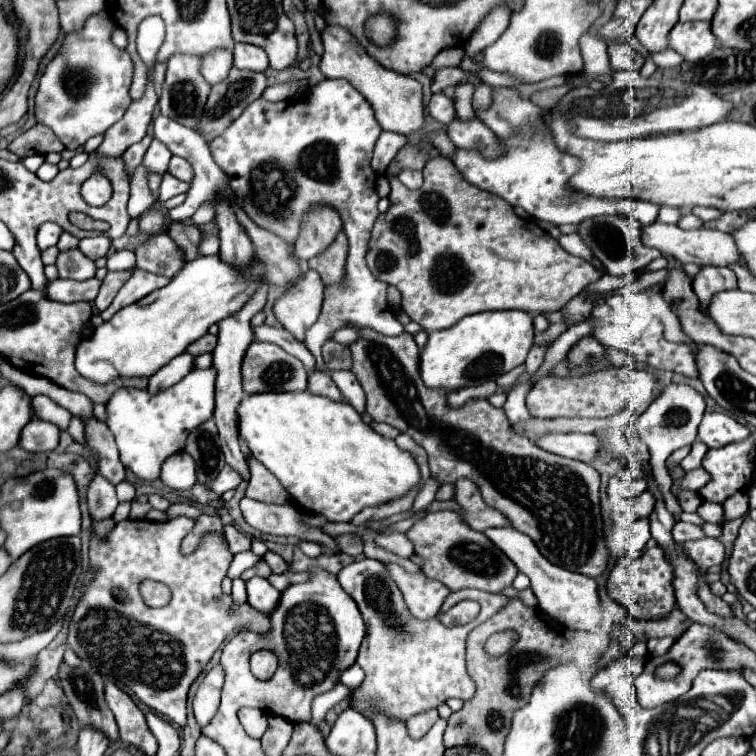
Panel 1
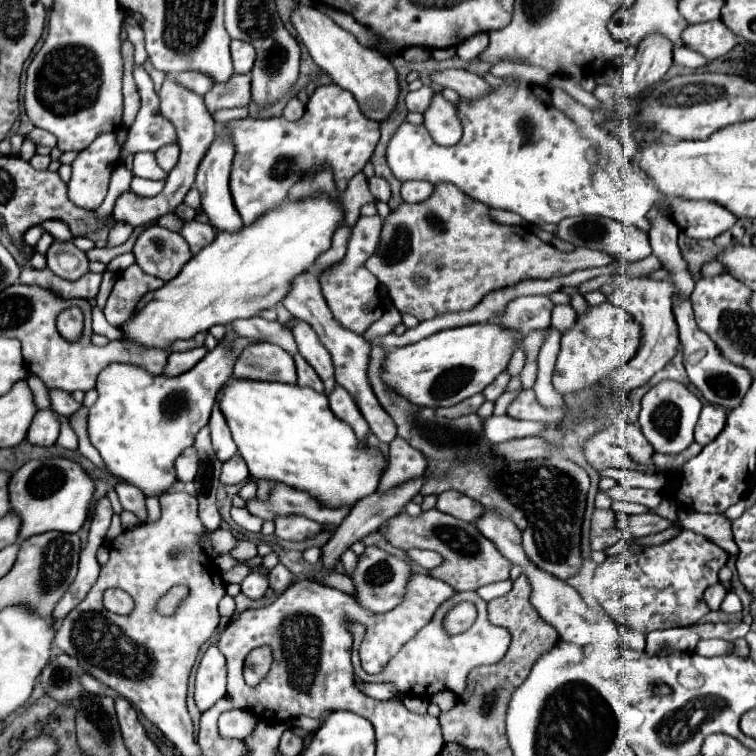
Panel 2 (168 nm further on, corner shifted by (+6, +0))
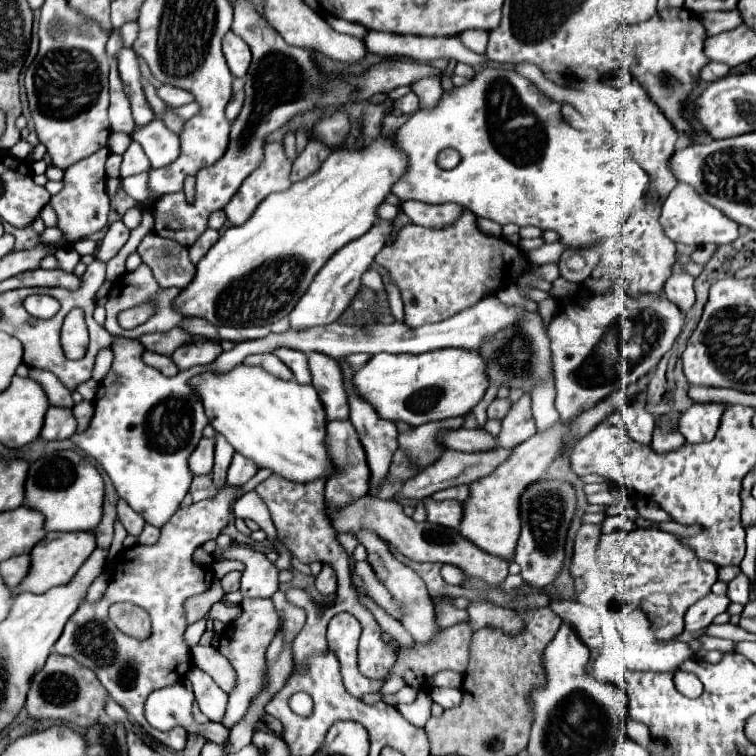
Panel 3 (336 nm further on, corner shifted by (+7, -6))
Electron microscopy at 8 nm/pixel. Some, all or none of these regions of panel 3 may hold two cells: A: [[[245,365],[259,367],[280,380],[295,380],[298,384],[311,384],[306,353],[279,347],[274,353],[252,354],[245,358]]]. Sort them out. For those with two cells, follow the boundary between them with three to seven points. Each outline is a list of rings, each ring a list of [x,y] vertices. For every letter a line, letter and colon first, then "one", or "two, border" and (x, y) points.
A: two, border (273, 353), (290, 369), (294, 379)

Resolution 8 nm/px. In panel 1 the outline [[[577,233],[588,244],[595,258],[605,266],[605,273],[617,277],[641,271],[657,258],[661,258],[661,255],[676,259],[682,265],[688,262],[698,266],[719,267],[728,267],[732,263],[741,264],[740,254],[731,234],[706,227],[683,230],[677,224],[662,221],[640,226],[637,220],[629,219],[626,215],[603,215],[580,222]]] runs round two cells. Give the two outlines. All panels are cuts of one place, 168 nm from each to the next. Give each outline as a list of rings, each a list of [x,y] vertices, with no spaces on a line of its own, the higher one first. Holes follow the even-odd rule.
[[[626,215],[587,218],[580,222],[577,233],[588,244],[595,258],[605,266],[605,273],[612,276],[622,277],[634,271],[641,271],[657,258],[661,258],[657,248],[645,246],[641,241],[641,227],[638,221],[629,219]]]
[[[656,221],[652,224],[641,225],[641,241],[645,246],[657,248],[657,251],[671,259],[680,261],[682,265],[689,263],[698,266],[711,265],[728,267],[732,263],[741,264],[740,254],[731,234],[720,230],[710,230],[706,227],[698,230],[683,230],[677,224]]]

